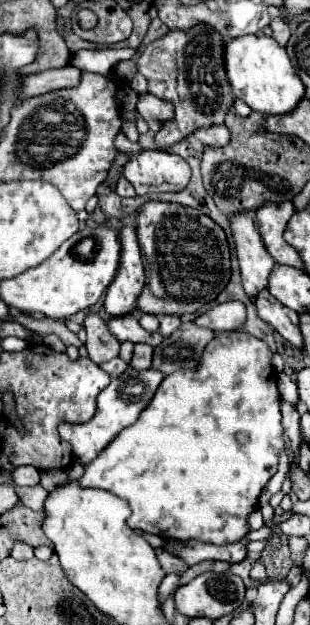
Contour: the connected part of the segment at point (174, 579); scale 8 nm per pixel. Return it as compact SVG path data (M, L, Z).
M171 573L171 575L165 575L165 579L161 581L161 585L159 585L159 607L165 603L165 599L173 593L173 589L177 587L177 583L179 583L179 579L181 579L181 575L177 575L177 573Z

